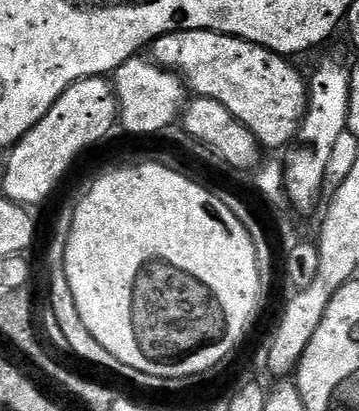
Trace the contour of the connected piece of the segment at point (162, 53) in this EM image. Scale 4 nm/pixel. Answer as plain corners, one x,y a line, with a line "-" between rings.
173,31
155,39
148,48
149,58
157,67
166,71
176,71
186,82
187,88
195,96
212,101
220,101
232,117
239,119
256,136
259,144
266,147
285,148
297,136
306,115
307,80
293,67
291,60
277,55
266,47
237,39
231,35
222,35
219,31

